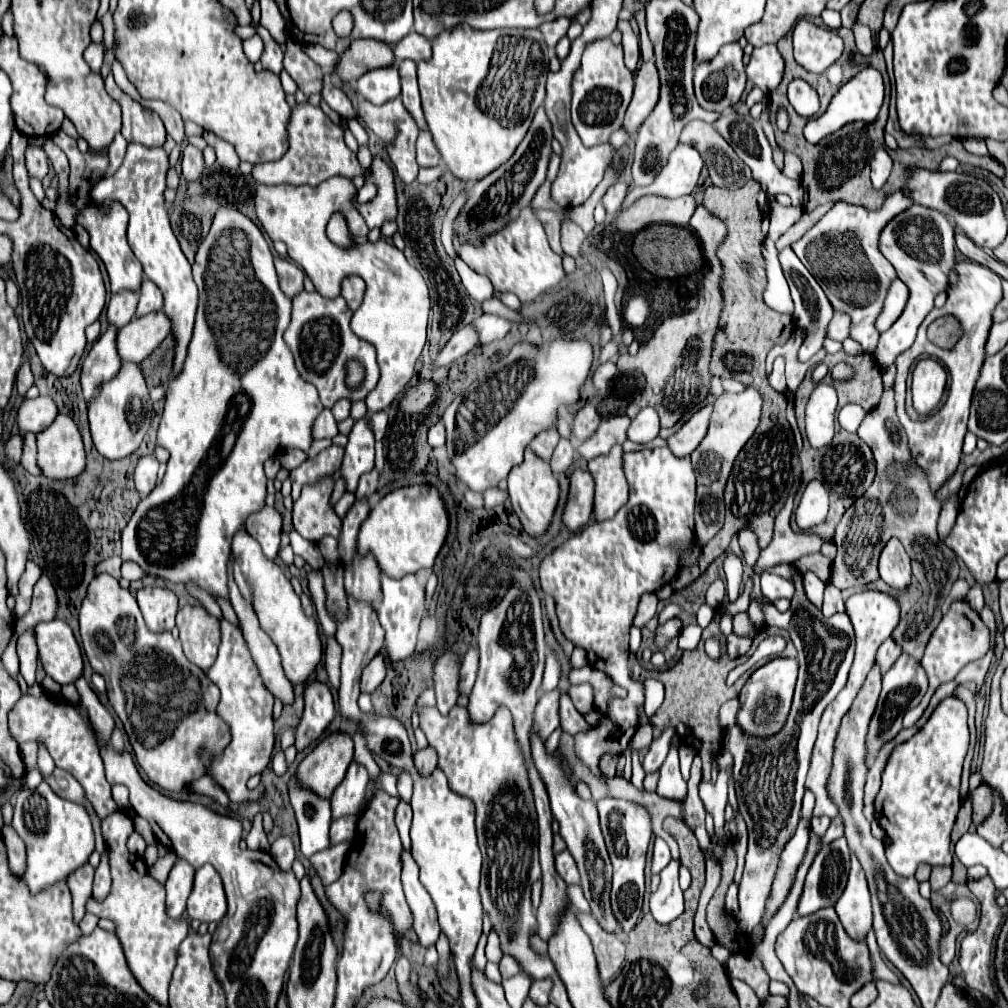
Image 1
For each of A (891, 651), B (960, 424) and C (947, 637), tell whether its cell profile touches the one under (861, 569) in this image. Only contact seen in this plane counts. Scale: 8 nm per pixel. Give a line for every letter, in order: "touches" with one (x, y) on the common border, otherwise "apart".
A: touches (896, 644)
B: touches (908, 442)
C: touches (930, 636)

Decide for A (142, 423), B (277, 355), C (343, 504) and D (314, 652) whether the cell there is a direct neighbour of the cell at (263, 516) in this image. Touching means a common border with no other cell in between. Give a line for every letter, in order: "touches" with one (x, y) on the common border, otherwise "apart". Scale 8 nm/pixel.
A: apart
B: touches (250, 514)
C: apart
D: touches (258, 545)

